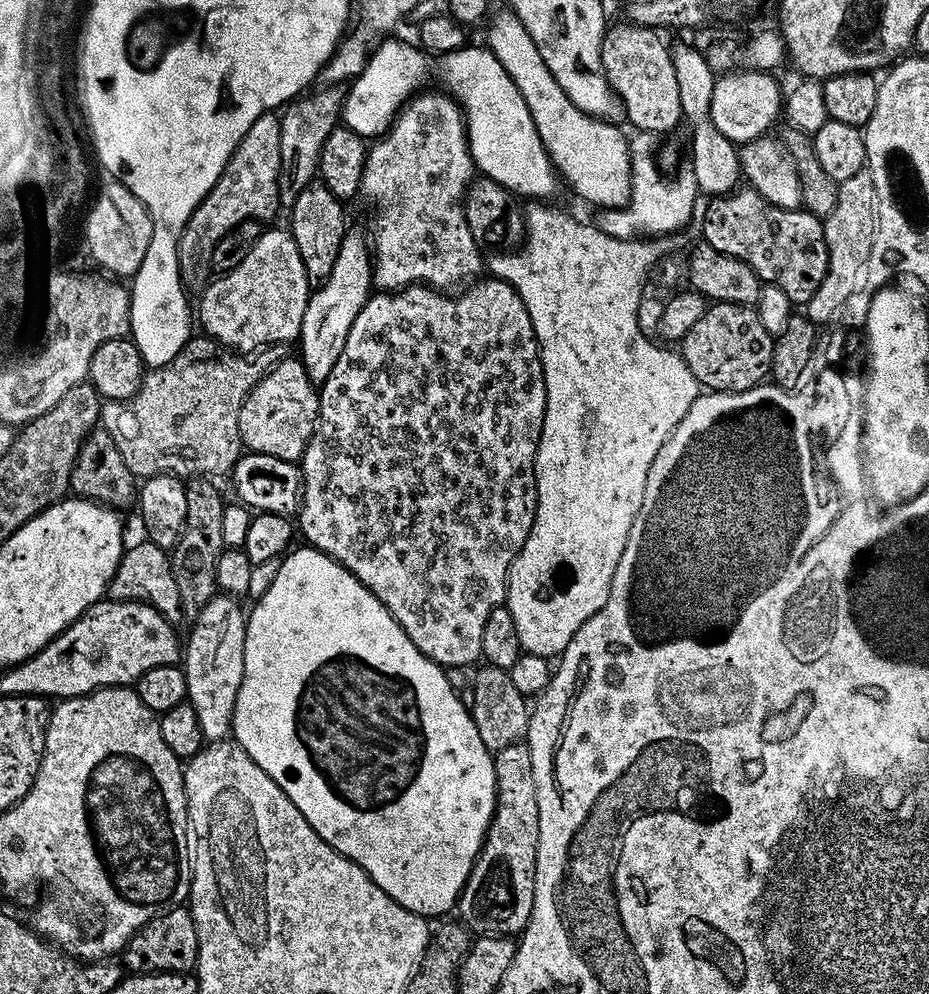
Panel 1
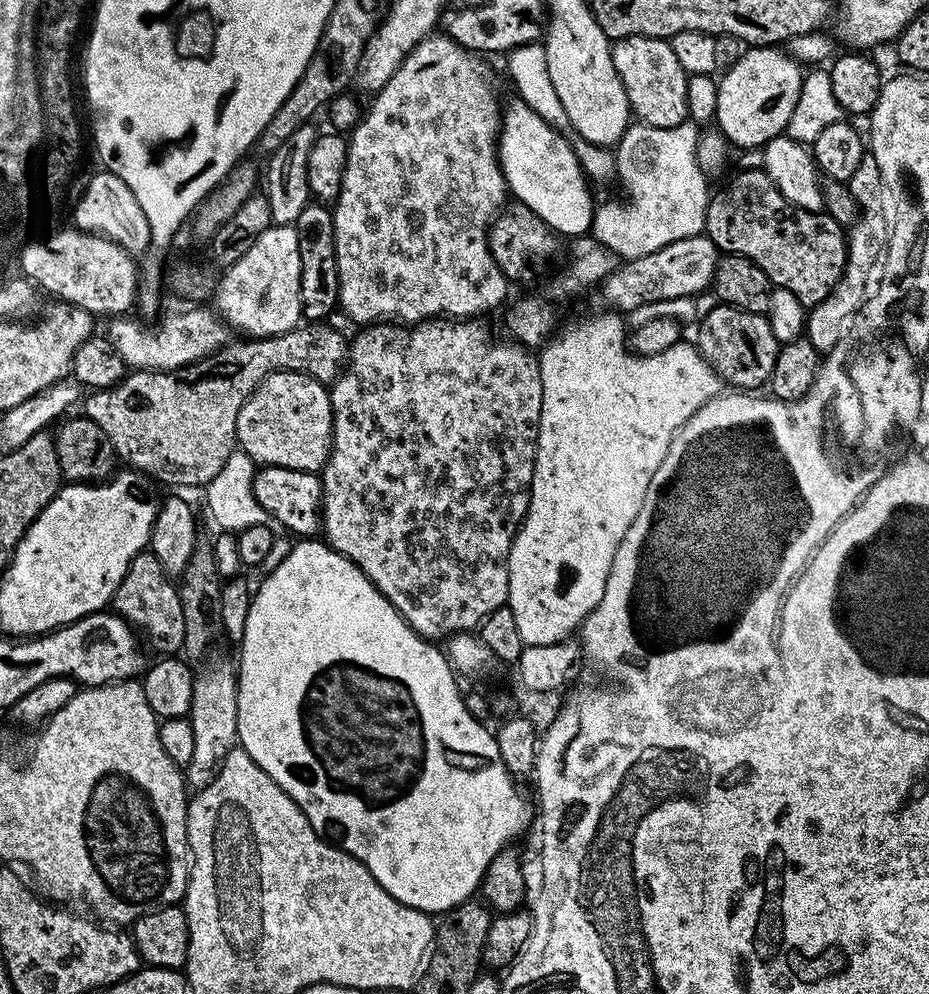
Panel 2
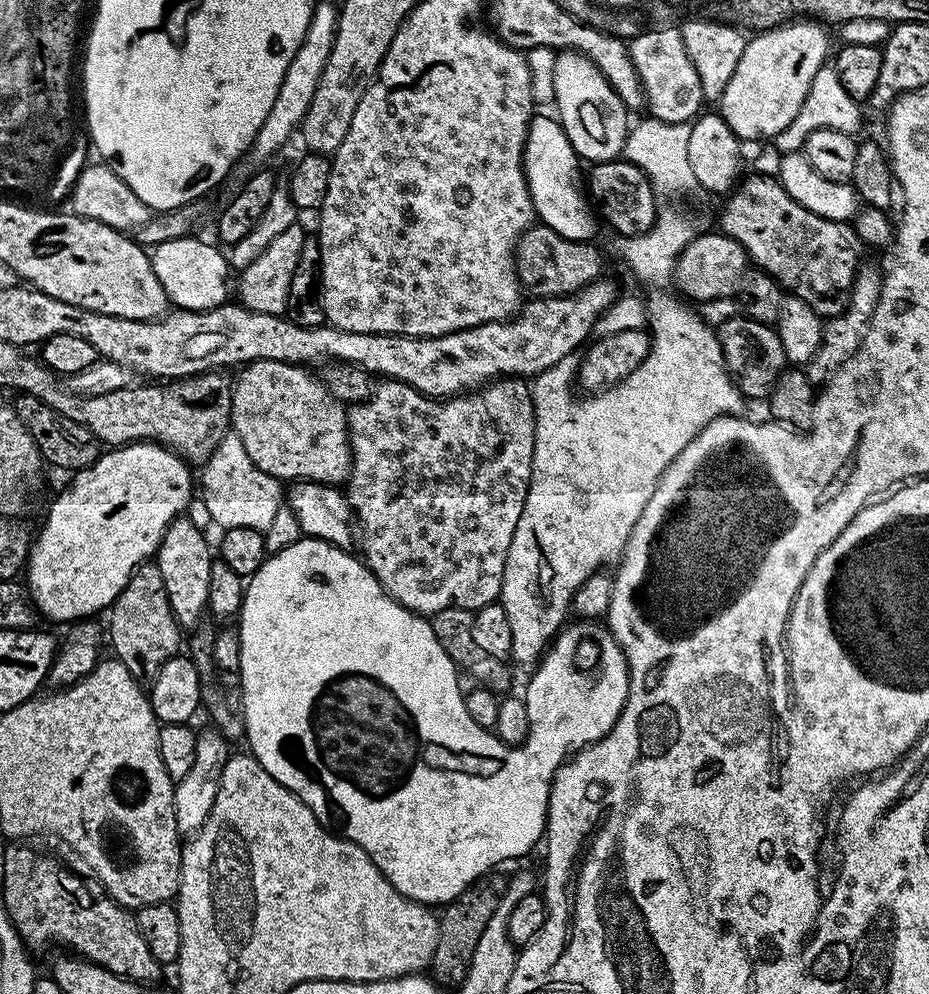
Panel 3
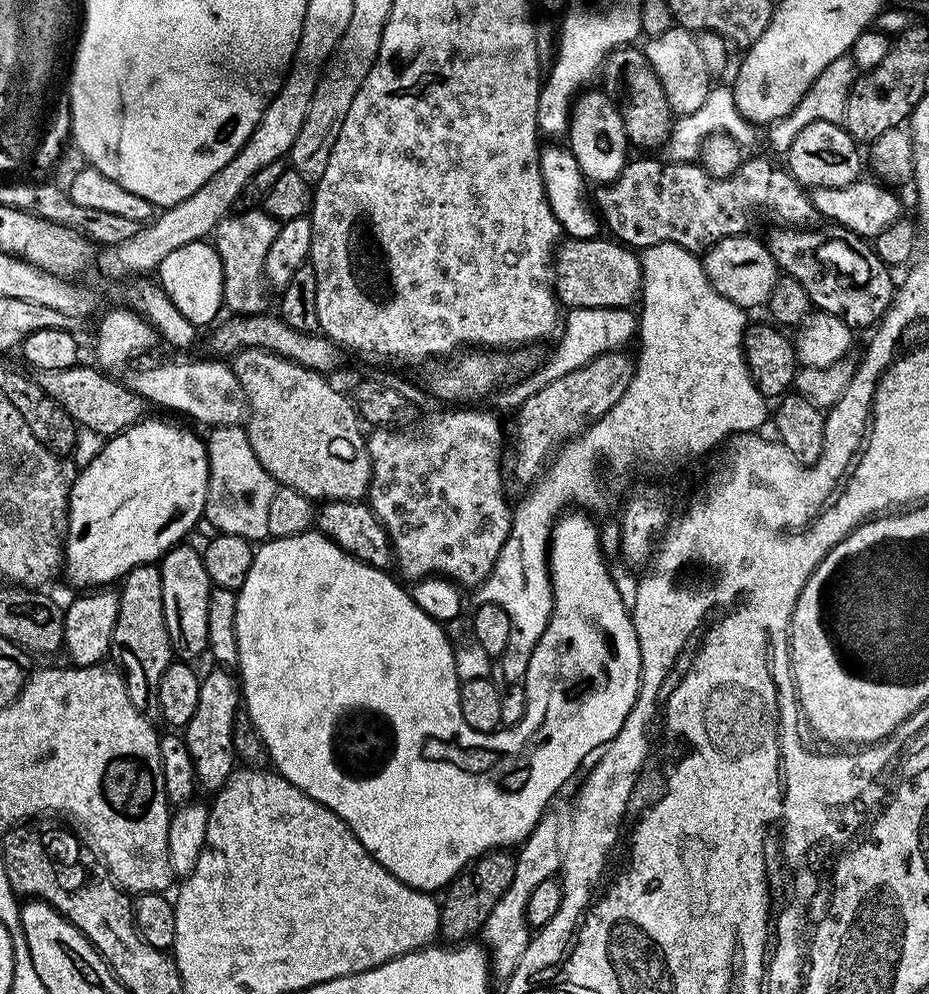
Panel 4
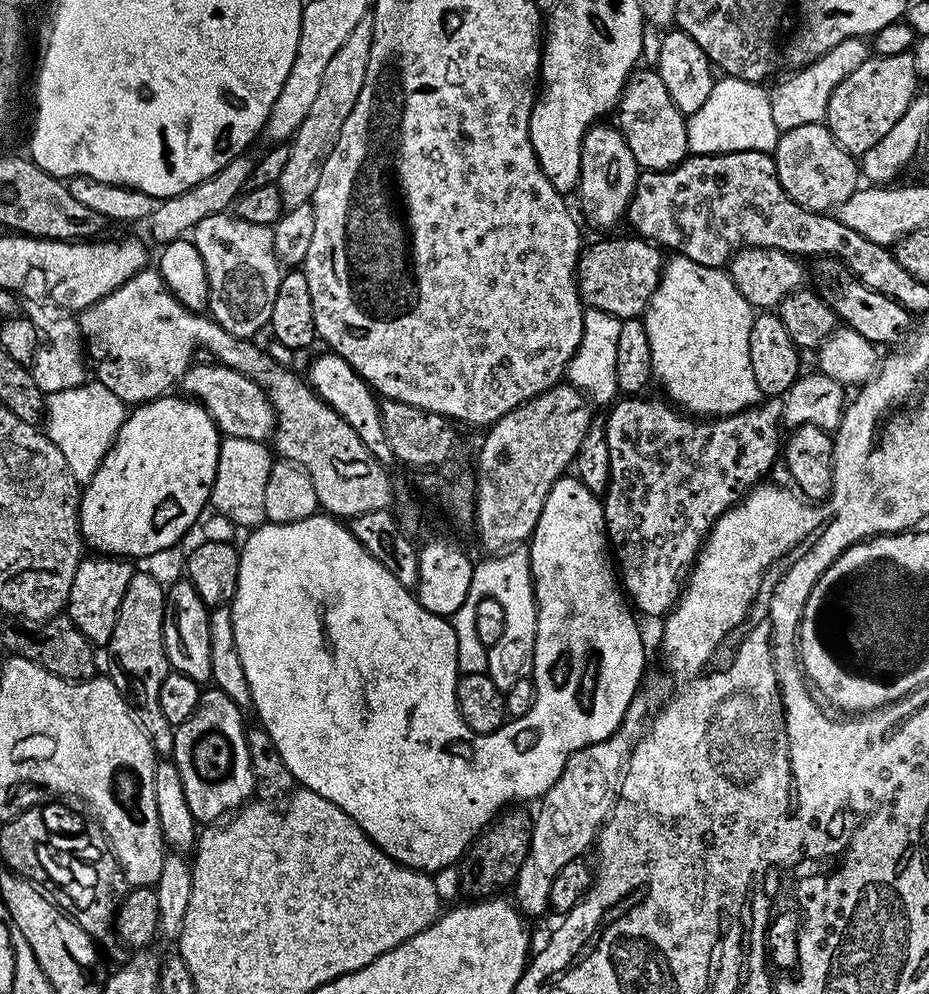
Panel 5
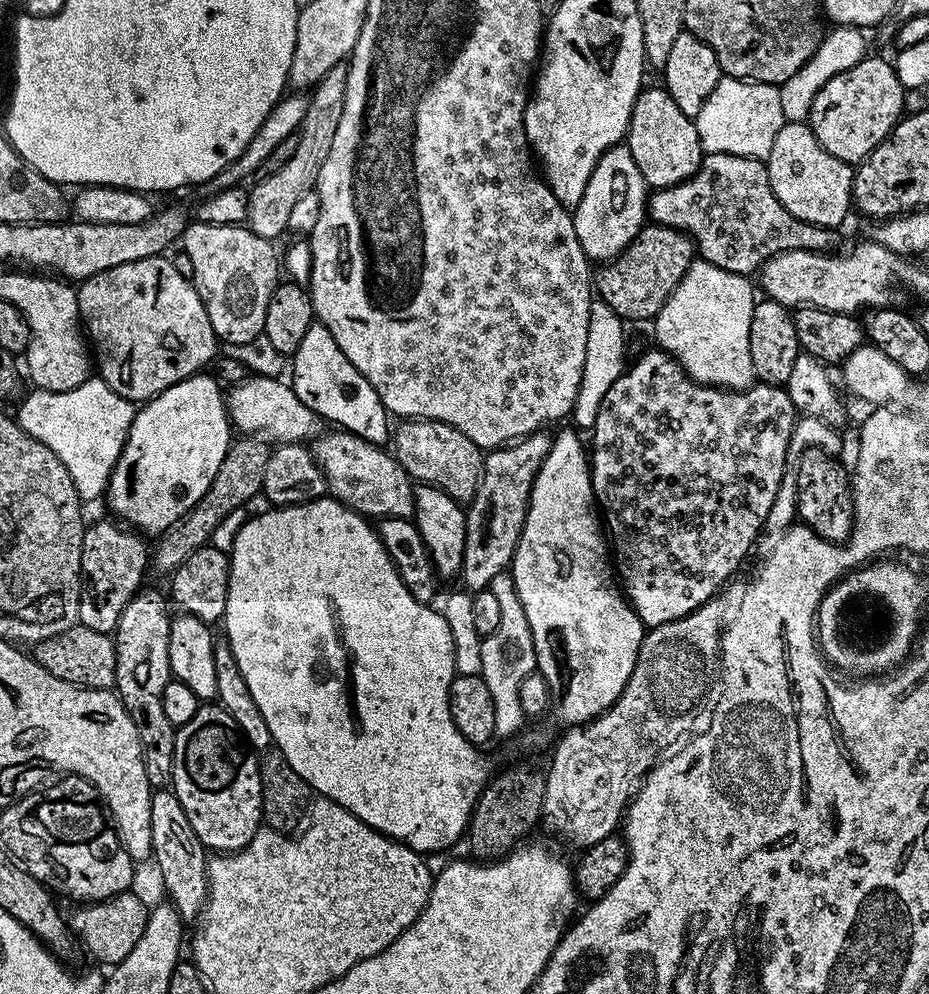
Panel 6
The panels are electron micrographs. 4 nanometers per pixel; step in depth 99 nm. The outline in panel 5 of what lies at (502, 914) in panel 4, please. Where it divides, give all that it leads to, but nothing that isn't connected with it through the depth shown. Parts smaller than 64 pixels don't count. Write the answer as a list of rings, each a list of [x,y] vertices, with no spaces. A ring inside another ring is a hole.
[[[641,690],[630,702],[618,730],[602,742],[594,742],[574,754],[566,762],[554,786],[546,790],[538,801],[540,809],[534,812],[530,850],[514,885],[514,903],[525,917],[540,916],[549,911],[548,894],[554,874],[566,866],[566,862],[579,860],[584,851],[593,847],[620,791],[620,782],[632,748],[646,731],[646,725],[657,707],[656,700],[647,690]]]

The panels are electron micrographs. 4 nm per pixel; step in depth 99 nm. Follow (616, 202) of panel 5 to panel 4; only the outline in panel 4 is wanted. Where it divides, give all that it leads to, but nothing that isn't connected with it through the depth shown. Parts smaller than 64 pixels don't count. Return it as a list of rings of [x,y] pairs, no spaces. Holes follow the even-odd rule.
[[[600,90],[592,91],[581,92],[573,103],[566,144],[574,154],[585,181],[596,180],[597,185],[609,184],[611,180],[620,177],[620,171],[624,169],[626,157],[629,155],[627,152],[630,152],[630,145],[626,130],[622,126],[620,109],[616,107],[613,97]]]

